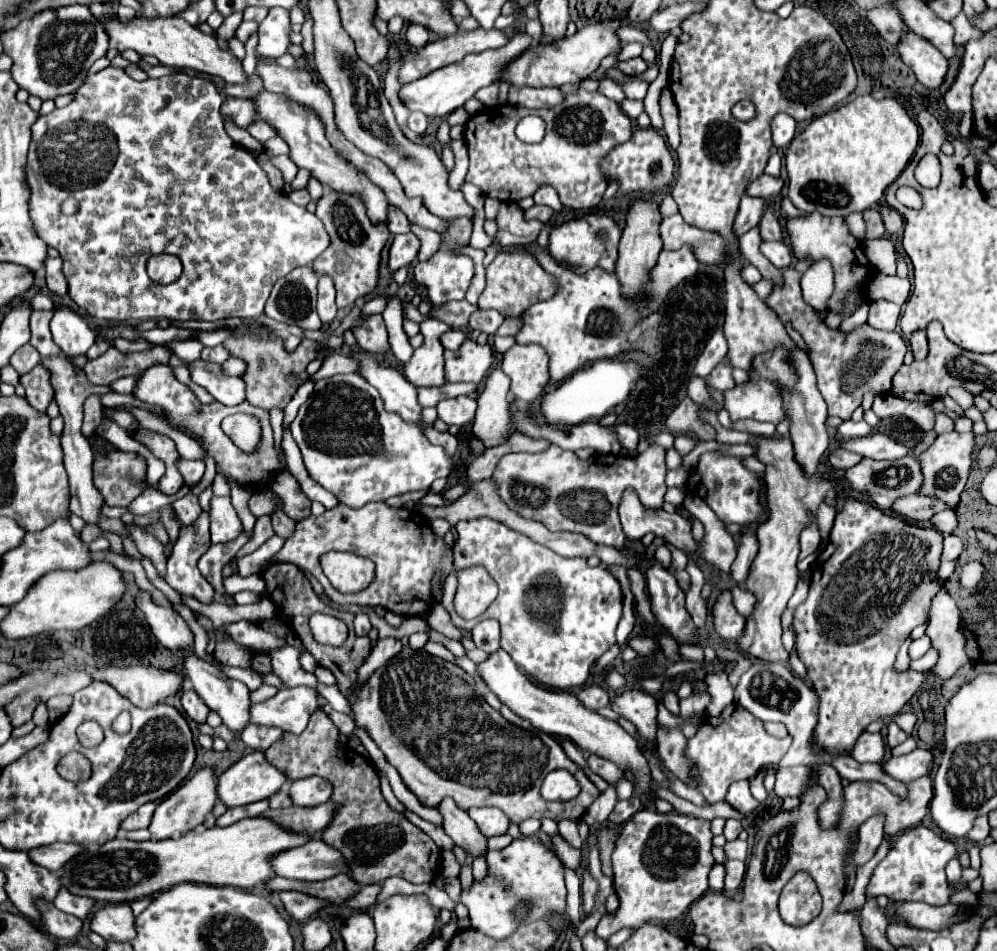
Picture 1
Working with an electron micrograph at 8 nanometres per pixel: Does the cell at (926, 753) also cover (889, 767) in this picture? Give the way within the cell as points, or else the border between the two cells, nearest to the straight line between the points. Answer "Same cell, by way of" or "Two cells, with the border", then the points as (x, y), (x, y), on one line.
Same cell, by way of (907, 767)

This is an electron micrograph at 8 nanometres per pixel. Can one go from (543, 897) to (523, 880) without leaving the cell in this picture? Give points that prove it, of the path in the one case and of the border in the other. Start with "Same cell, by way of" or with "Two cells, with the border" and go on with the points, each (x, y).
Same cell, by way of (538, 883)

